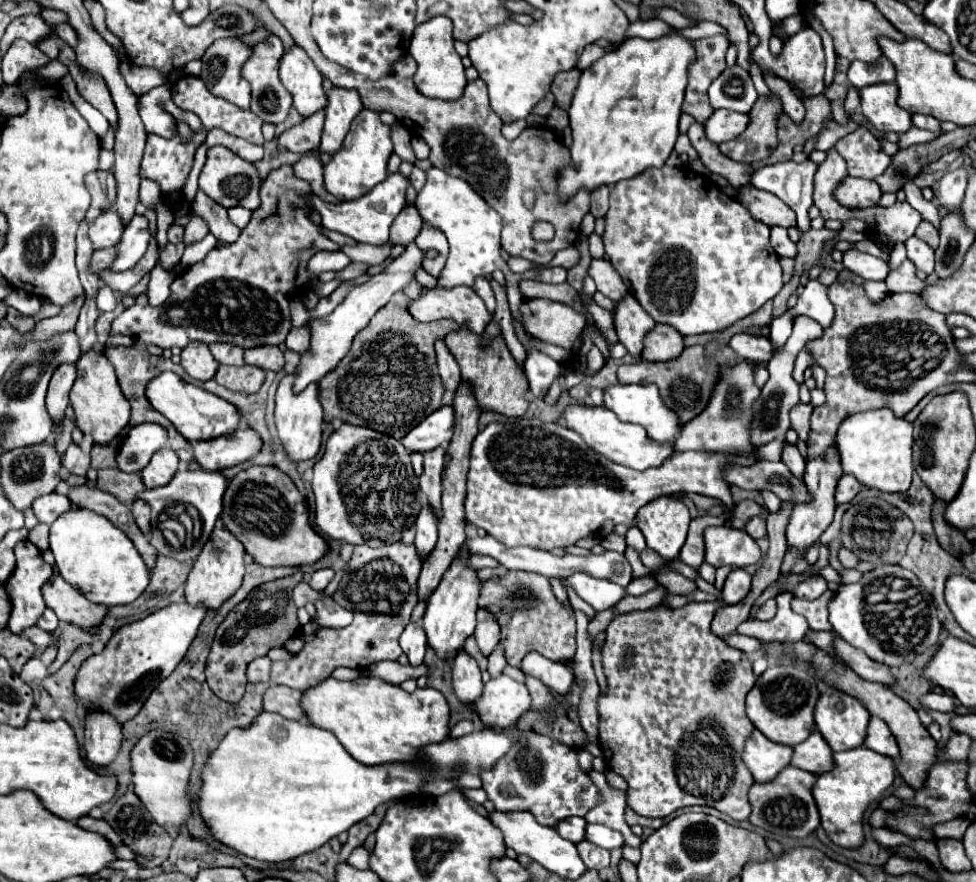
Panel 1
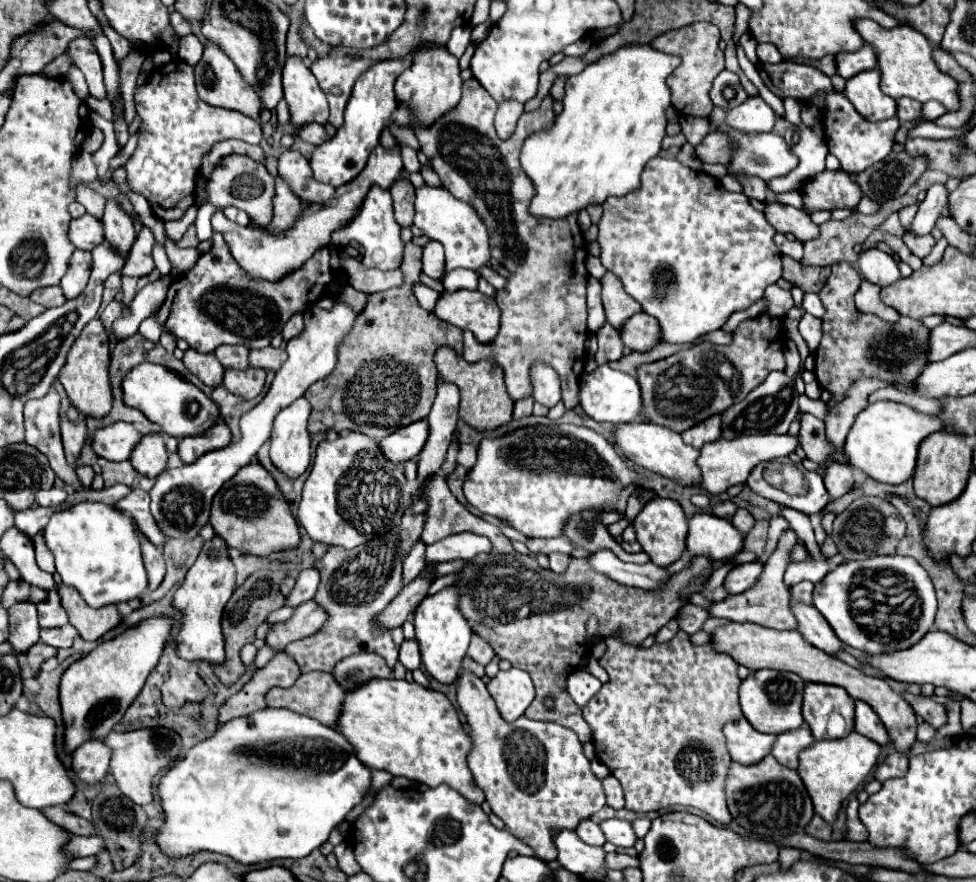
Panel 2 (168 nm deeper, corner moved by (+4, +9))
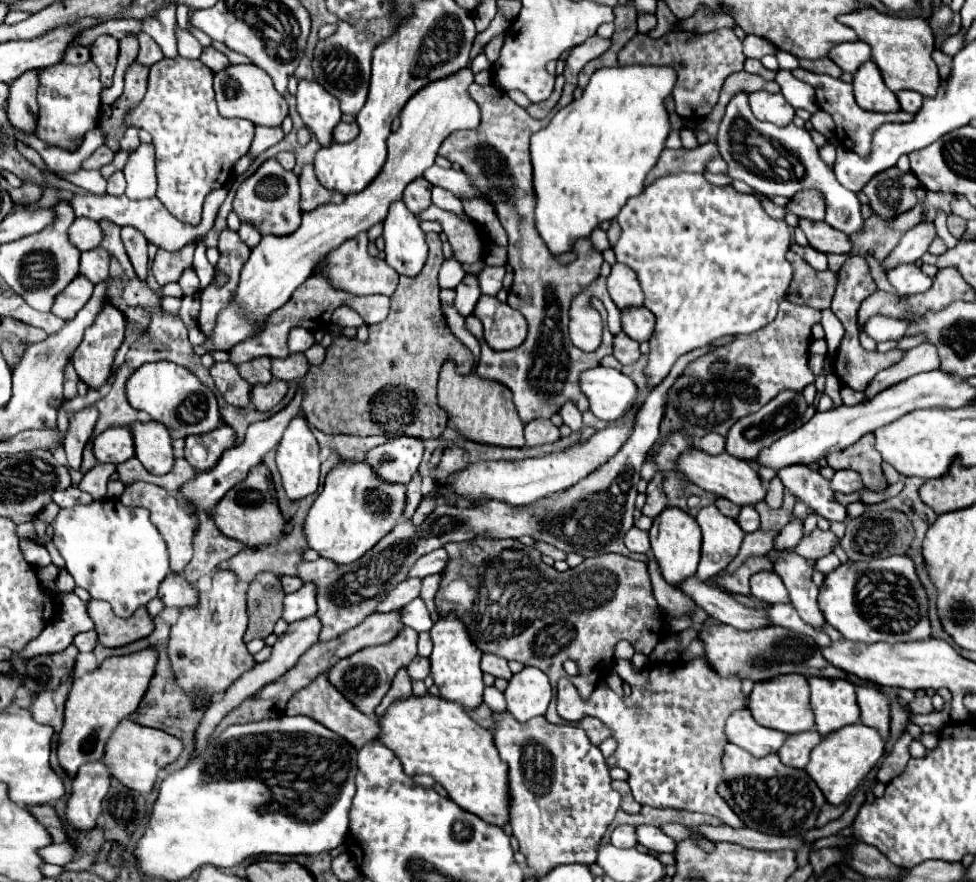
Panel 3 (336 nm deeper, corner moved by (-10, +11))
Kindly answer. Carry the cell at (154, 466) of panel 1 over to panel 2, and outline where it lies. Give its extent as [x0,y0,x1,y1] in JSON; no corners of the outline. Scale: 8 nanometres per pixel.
[130,434,168,478]

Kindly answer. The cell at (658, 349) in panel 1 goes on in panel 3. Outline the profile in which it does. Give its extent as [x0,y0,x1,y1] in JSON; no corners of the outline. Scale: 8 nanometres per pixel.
[622,306,654,342]

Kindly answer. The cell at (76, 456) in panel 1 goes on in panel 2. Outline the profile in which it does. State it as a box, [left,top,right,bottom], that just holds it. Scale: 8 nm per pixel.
[60,418,86,466]

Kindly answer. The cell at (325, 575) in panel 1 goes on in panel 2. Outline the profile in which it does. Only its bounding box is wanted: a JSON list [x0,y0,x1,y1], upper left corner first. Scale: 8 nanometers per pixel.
[286,568,320,606]

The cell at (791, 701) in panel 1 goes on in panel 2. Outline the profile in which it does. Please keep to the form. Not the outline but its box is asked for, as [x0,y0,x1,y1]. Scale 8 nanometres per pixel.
[740,670,806,734]

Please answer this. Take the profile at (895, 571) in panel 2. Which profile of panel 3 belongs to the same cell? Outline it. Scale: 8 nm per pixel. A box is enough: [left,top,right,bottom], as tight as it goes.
[818,556,930,644]

